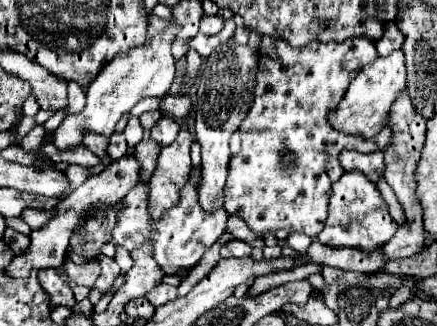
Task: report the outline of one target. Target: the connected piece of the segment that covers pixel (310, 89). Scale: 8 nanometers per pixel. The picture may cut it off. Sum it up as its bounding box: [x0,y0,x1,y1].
[225,36,389,237]

